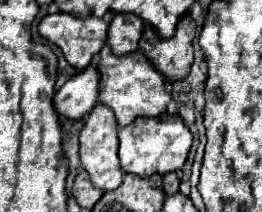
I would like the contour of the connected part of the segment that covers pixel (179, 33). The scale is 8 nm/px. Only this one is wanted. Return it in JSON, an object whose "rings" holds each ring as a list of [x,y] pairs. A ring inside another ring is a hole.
{"rings":[[[184,16],[172,38],[162,38],[152,26],[146,26],[140,38],[140,50],[166,76],[166,80],[182,80],[192,64],[192,40],[196,36],[196,22]]]}

